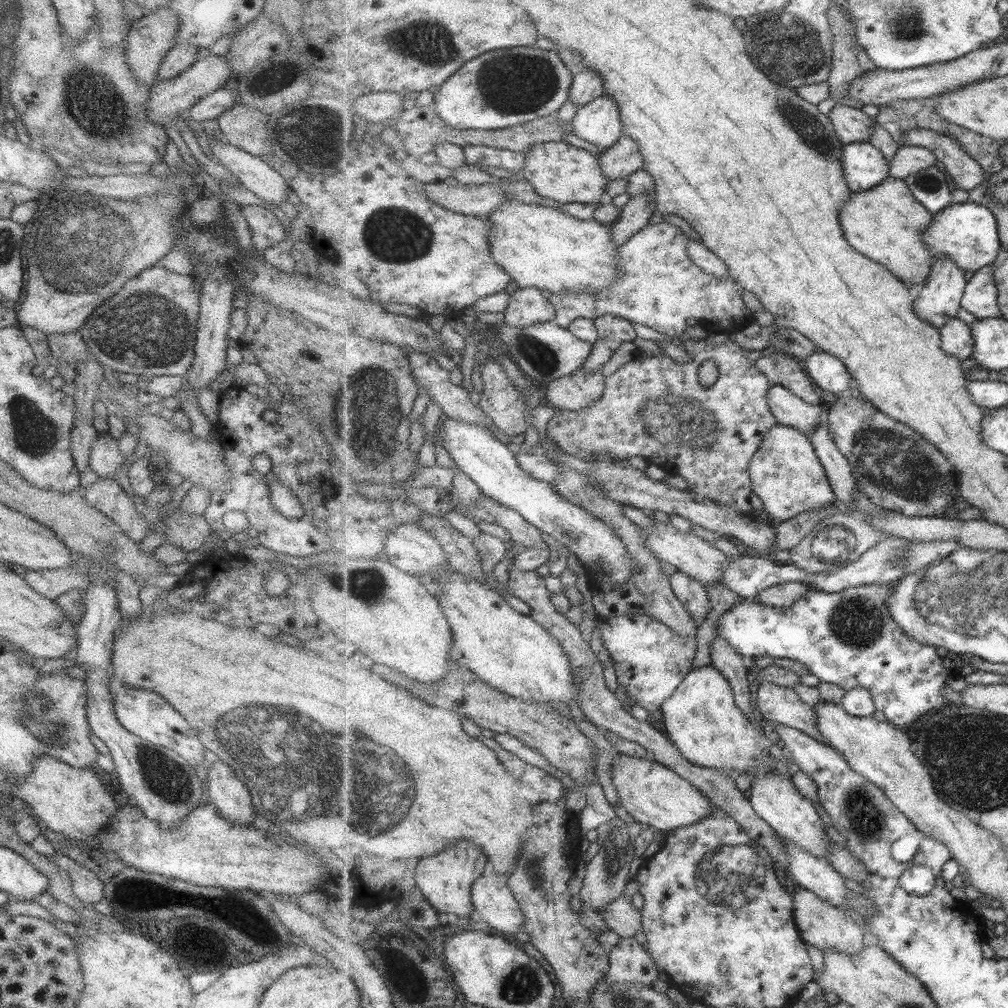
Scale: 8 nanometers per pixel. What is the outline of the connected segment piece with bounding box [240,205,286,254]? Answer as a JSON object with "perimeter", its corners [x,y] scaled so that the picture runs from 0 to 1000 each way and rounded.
{"perimeter":[[[242,204],[238,209],[248,227],[248,238],[257,252],[283,238],[284,230],[266,204]]]}

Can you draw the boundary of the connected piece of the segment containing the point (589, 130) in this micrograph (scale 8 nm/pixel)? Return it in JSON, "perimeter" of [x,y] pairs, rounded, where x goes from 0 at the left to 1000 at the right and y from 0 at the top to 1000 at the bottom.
{"perimeter":[[[599,93],[575,106],[566,119],[569,133],[576,139],[596,147],[596,151],[610,145],[619,133],[613,101]]]}

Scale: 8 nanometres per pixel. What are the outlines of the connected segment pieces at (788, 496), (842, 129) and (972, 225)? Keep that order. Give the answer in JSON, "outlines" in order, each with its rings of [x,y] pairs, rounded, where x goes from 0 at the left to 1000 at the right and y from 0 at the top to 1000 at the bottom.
{"outlines":[[[[773,421],[763,427],[752,445],[743,464],[746,486],[757,496],[757,504],[767,514],[768,520],[828,501],[829,490],[803,433],[790,425]]],[[[832,101],[823,109],[822,116],[833,140],[838,144],[863,141],[865,125],[870,123],[856,109]]],[[[960,199],[958,201],[942,201],[934,210],[928,211],[921,227],[915,232],[915,239],[928,259],[938,252],[951,266],[957,270],[970,268],[986,262],[993,248],[991,230],[989,230],[989,218],[985,210],[975,203]]]]}

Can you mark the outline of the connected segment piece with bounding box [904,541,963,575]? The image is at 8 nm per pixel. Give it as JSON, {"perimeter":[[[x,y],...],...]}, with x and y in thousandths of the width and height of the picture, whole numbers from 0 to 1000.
{"perimeter":[[[927,537],[927,538],[903,538],[903,548],[899,548],[900,570],[924,560],[927,556],[940,553],[947,546],[951,546],[955,540],[948,537]]]}

